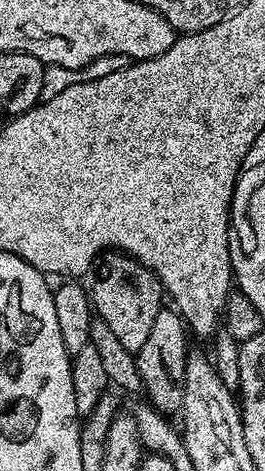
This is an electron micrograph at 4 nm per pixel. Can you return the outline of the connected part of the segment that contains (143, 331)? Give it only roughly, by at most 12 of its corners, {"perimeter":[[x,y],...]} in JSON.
{"perimeter":[[108,250],[90,277],[94,315],[137,354],[164,307],[163,284]]}

